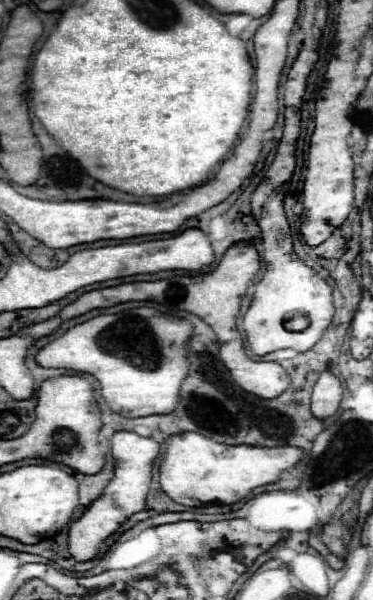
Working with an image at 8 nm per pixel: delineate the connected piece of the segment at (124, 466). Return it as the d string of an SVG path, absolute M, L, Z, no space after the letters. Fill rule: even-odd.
M116 432L112 436L112 456L114 456L114 478L106 486L104 494L88 506L88 510L70 524L68 530L68 548L78 562L92 560L98 554L100 544L114 534L124 520L132 514L144 510L148 488L152 482L154 460L160 454L160 444L152 438L138 436L136 432Z

